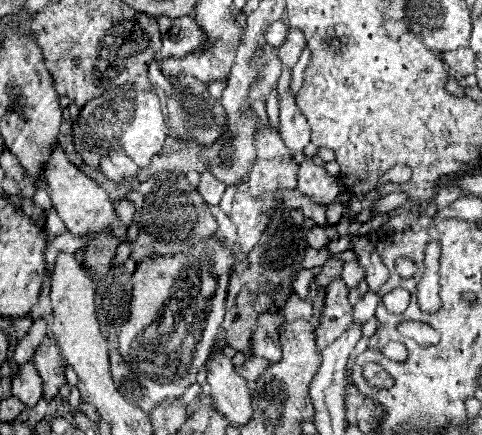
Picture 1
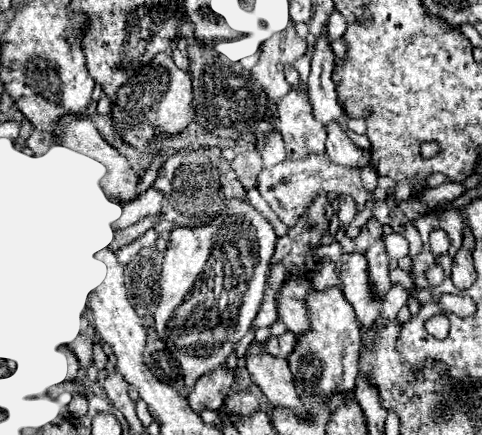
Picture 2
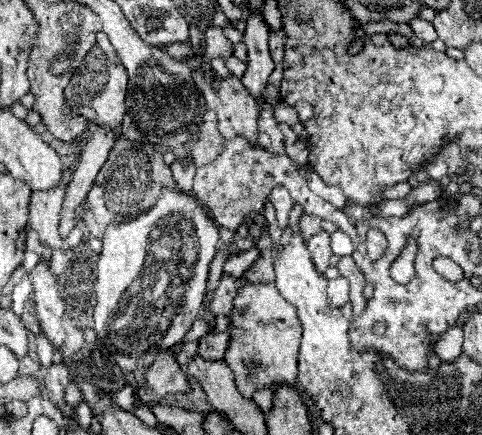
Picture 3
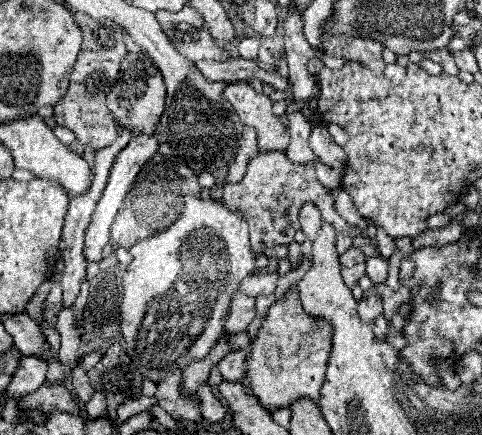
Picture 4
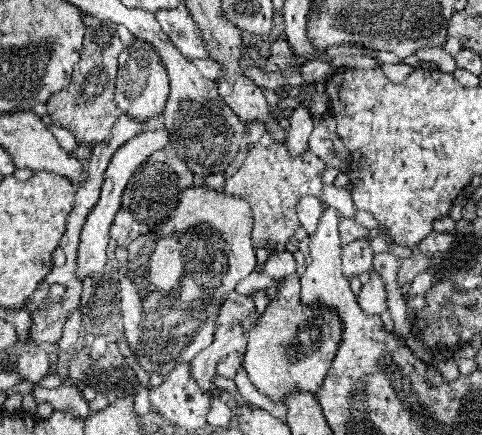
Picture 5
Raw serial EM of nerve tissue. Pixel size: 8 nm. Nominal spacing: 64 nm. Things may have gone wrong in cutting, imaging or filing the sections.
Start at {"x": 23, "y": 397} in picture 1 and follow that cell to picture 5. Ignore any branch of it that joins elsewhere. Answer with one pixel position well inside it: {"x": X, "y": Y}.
{"x": 33, "y": 366}

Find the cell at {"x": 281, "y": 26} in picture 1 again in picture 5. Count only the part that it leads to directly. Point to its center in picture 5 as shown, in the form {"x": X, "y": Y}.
{"x": 253, "y": 13}

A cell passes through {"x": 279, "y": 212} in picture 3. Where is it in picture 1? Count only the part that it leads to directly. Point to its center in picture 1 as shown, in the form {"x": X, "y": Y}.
{"x": 317, "y": 238}

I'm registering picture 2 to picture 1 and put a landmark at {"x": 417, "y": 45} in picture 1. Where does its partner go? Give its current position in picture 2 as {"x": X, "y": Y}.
{"x": 445, "y": 18}

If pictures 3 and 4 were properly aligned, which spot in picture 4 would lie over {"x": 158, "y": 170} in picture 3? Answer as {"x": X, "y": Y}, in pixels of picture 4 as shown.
{"x": 190, "y": 189}

